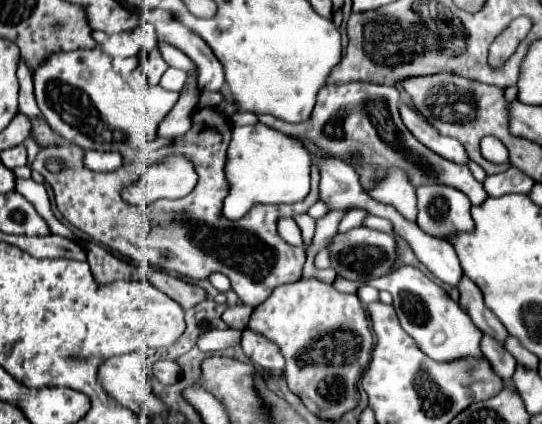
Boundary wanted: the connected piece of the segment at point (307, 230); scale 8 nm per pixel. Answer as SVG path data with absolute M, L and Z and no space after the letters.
M297 215L295 221L297 221L297 225L301 225L301 233L303 233L305 247L307 247L313 239L313 233L315 233L315 219L309 217L309 215Z

